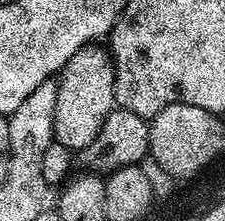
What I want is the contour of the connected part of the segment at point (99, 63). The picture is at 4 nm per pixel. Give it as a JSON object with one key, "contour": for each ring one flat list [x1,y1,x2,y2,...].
{"contour":[[92,43,77,51,59,74,55,86,55,114,51,120,53,137,56,142,70,151,89,147,101,131,101,123,111,114,115,104,115,66,106,48,98,49]]}

